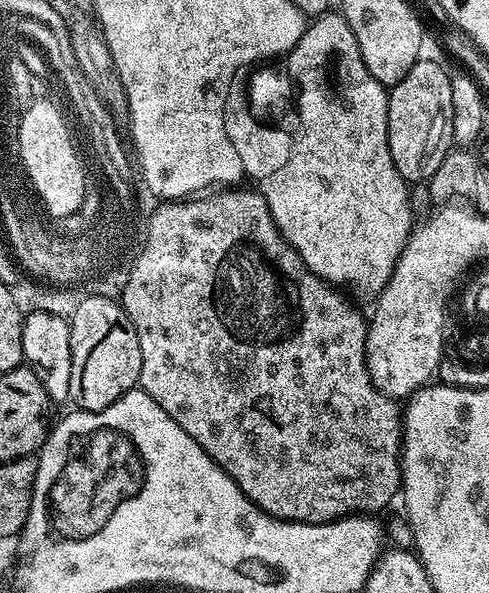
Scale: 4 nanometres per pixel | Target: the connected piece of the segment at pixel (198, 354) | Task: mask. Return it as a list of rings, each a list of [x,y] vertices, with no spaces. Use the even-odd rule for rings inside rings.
[[[223,187],[218,191],[207,191],[202,195],[192,196],[190,199],[171,199],[163,205],[151,218],[145,223],[145,236],[142,238],[143,249],[141,255],[136,257],[137,265],[131,265],[128,271],[128,282],[121,294],[121,304],[123,310],[127,312],[128,319],[133,323],[133,327],[137,331],[137,343],[141,343],[141,375],[139,376],[138,388],[149,395],[149,399],[153,399],[153,403],[157,403],[157,407],[161,407],[161,411],[165,411],[165,415],[169,415],[169,419],[173,419],[173,423],[177,423],[177,427],[181,427],[181,431],[185,431],[185,435],[189,435],[198,445],[206,451],[209,459],[213,459],[213,463],[217,463],[229,476],[233,479],[233,483],[237,483],[237,487],[241,487],[241,491],[250,501],[253,502],[256,509],[265,511],[270,517],[278,517],[280,521],[303,521],[306,525],[324,525],[330,521],[340,521],[342,517],[349,517],[358,514],[360,511],[367,511],[370,505],[379,505],[386,495],[387,489],[398,490],[401,485],[401,409],[396,398],[387,397],[381,391],[377,391],[377,387],[373,387],[373,383],[367,374],[367,326],[368,322],[365,317],[357,313],[341,296],[335,292],[326,282],[320,280],[318,275],[310,273],[307,265],[295,253],[295,248],[282,235],[271,219],[271,212],[267,206],[267,201],[262,192],[251,189],[239,189],[243,187]]]

